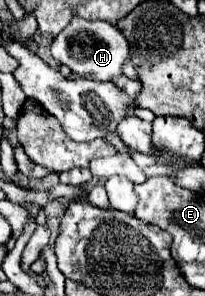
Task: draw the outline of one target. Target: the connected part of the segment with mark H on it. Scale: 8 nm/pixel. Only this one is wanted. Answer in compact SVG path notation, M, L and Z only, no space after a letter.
M75 16L69 26L53 40L51 54L57 62L71 68L73 74L89 80L113 80L123 74L123 64L129 60L129 44L117 26L107 22L91 22Z

